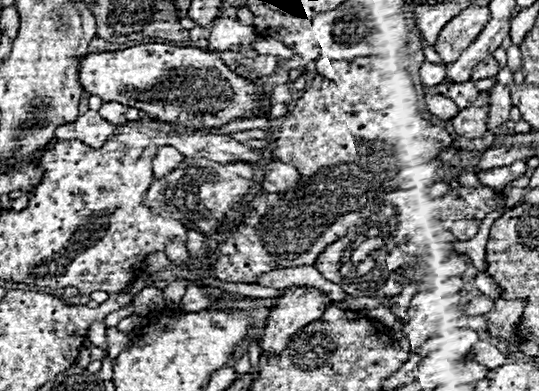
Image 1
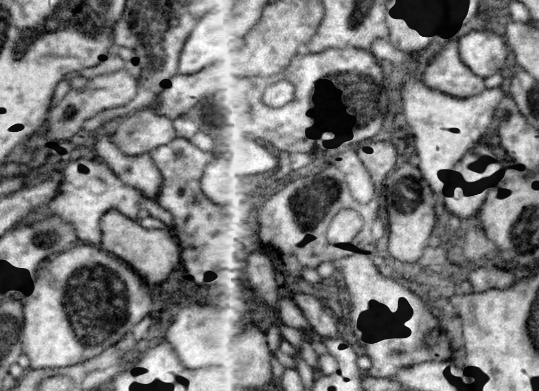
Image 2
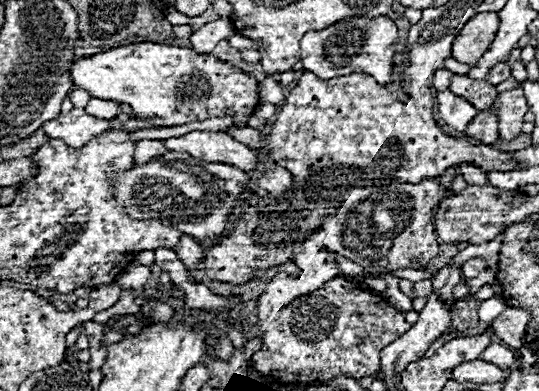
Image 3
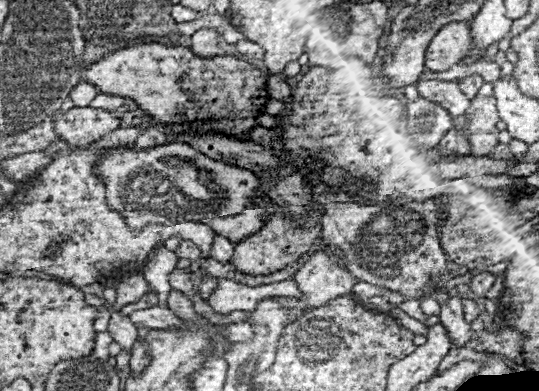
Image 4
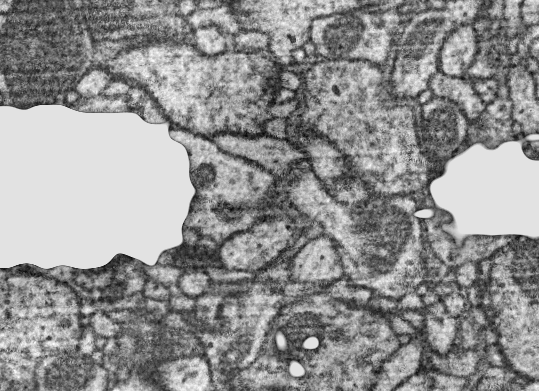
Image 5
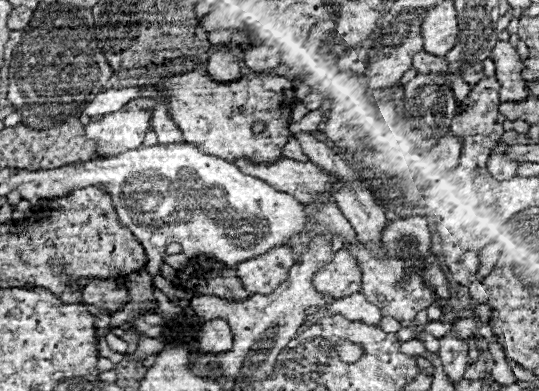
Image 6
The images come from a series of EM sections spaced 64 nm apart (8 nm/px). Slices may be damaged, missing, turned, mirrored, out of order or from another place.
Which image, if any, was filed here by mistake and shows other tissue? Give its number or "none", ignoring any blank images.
2

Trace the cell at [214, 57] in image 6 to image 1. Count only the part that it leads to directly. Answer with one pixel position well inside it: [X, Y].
[226, 34]

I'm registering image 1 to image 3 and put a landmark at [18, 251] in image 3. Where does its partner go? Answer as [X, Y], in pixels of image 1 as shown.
[33, 255]

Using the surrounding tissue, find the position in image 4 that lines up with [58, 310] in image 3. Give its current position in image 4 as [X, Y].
[83, 301]

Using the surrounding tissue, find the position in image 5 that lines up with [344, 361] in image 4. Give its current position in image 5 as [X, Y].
[328, 356]

